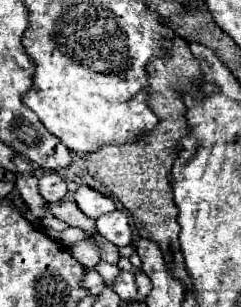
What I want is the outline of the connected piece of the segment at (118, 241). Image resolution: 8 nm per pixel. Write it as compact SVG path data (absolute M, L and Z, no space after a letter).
M113 211L107 213L105 217L97 219L97 229L99 233L111 241L117 247L125 247L131 245L131 227L129 227L129 219L123 211Z

